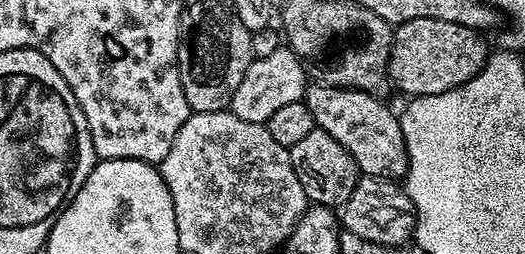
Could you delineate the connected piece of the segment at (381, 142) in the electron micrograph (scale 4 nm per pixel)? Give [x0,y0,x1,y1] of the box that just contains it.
[306,84,408,180]

